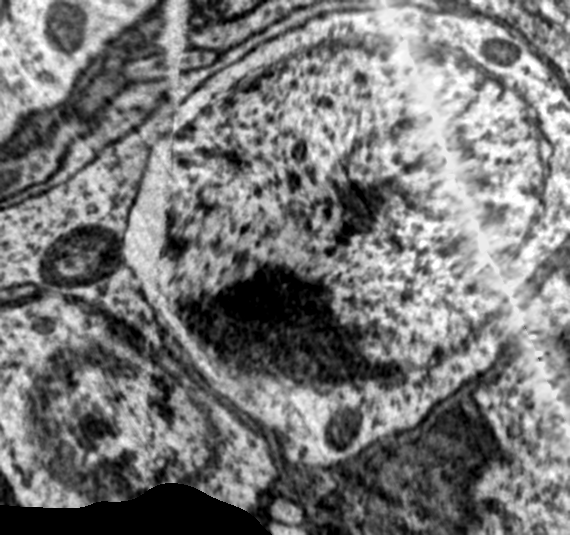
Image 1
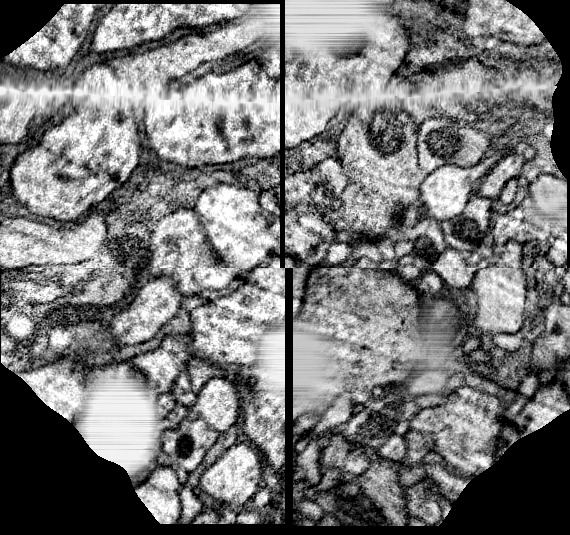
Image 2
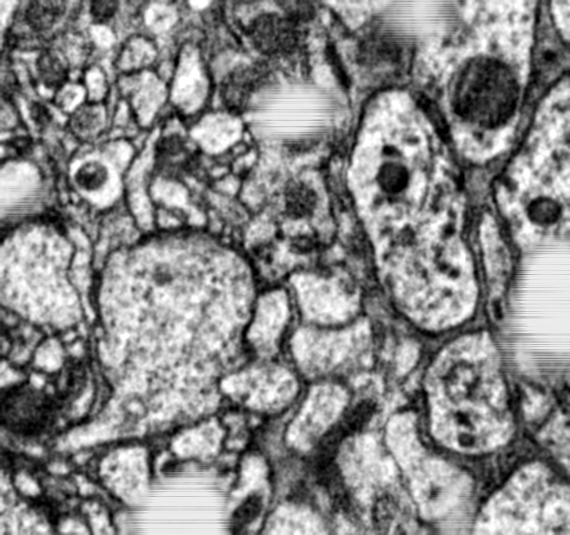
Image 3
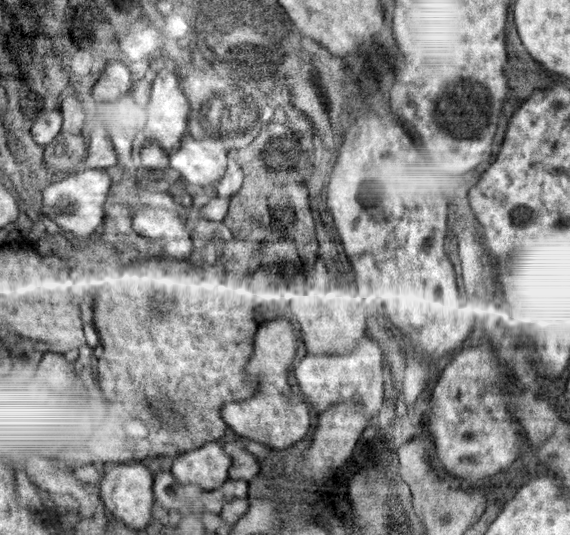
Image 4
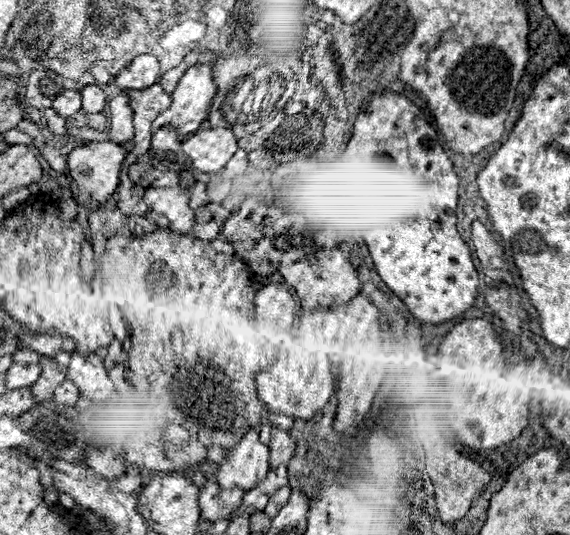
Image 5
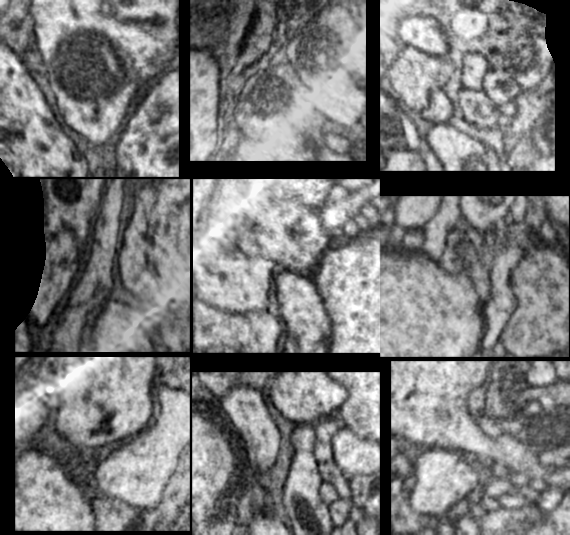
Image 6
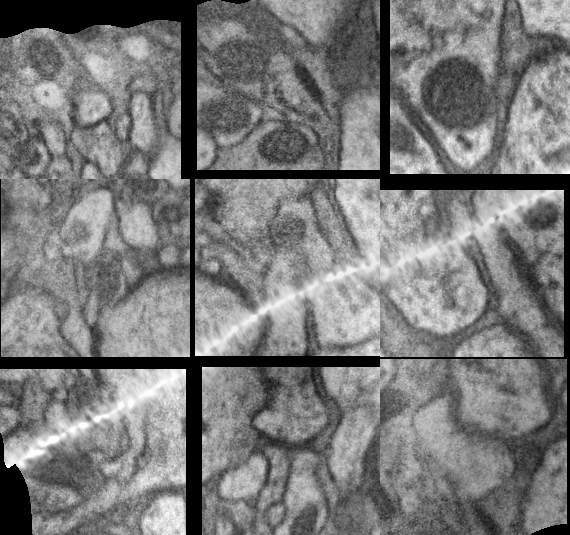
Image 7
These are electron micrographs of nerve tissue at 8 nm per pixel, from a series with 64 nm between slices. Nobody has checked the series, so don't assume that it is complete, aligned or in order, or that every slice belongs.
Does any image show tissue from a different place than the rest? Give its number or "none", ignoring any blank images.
1

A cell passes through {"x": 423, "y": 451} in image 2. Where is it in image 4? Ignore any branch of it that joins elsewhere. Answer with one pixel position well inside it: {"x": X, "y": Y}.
{"x": 26, "y": 359}

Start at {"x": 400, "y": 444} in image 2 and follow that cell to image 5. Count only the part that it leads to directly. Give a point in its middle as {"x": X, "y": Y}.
{"x": 88, "y": 372}

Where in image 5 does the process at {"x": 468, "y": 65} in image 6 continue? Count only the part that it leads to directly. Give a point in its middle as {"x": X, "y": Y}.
{"x": 94, "y": 96}

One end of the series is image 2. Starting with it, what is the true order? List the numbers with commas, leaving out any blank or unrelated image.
2, 7, 6, 3, 4, 5

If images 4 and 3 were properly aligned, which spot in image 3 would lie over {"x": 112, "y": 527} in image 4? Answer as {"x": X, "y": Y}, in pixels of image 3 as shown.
{"x": 109, "y": 510}

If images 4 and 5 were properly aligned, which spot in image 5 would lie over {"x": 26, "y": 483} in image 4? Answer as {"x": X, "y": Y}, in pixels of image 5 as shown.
{"x": 51, "y": 489}

